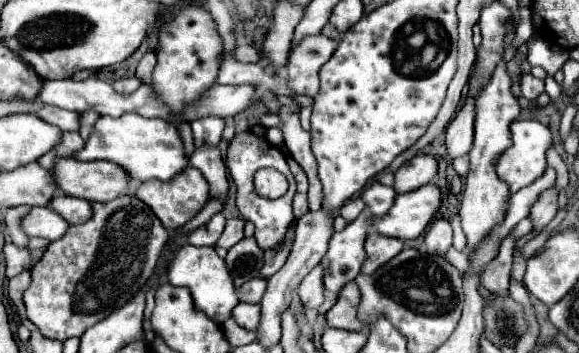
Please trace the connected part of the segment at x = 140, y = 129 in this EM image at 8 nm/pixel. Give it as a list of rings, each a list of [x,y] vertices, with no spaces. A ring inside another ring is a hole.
[[[124,113],[122,117],[100,115],[94,123],[94,129],[86,141],[86,145],[74,153],[76,161],[110,161],[128,173],[132,181],[148,181],[160,179],[168,181],[178,171],[188,165],[188,159],[182,149],[182,141],[174,125],[168,125],[164,119],[148,119],[136,113]]]

